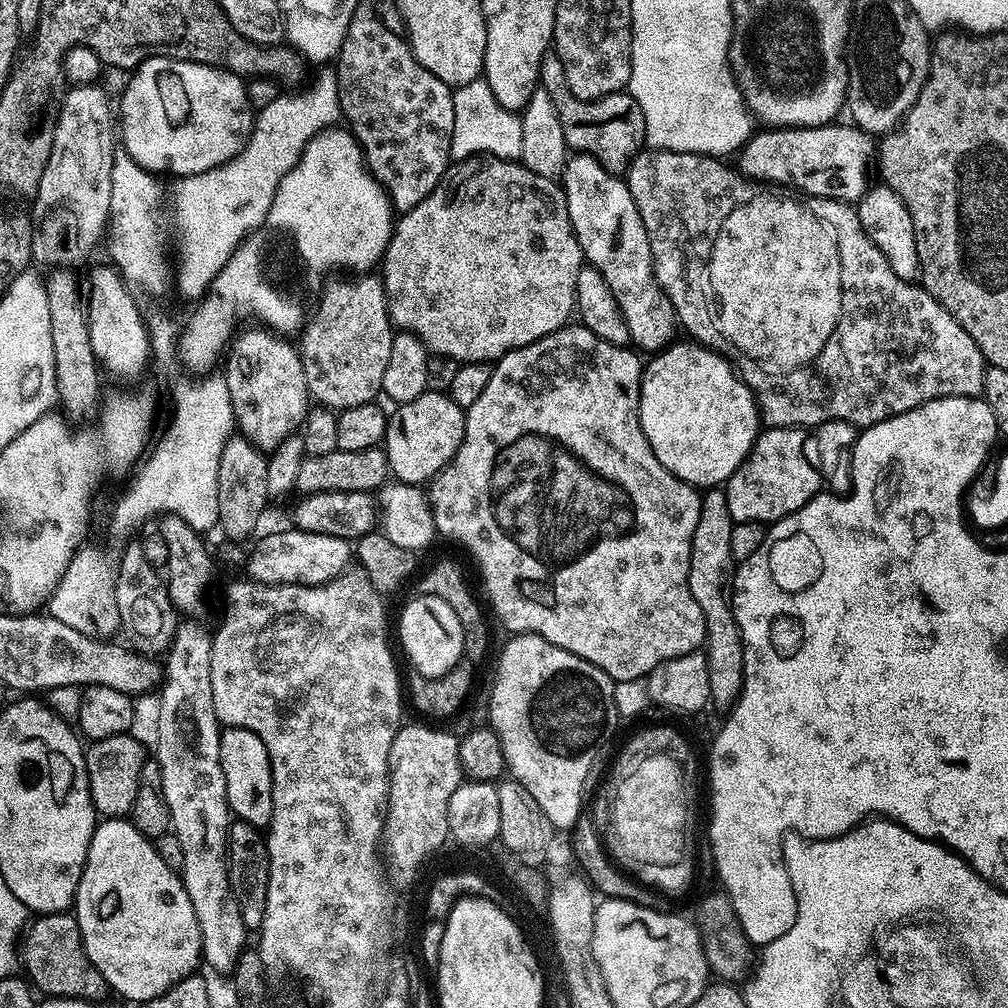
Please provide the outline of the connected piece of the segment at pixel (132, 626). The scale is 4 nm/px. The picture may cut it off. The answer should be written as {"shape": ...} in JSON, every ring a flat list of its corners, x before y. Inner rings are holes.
{"shape":[[129,542,120,552,120,565,114,598,118,602,118,618,123,639,140,653,164,654,172,645,178,613,172,605,165,577,142,554,142,543]]}

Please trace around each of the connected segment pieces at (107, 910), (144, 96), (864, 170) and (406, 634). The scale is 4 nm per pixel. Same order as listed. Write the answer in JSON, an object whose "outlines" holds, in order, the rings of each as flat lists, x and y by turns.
{"outlines":[[[104,818,97,823,90,842,88,857,82,870,82,878,78,882,78,890,74,901,74,915,82,934,86,958,90,958,90,962,98,970,98,974,102,974,102,978,108,983,108,987,113,993,117,992,118,995,133,1000,136,1006,142,1006,146,1001,166,994,166,990,170,990,170,986,182,982,187,976,193,975,199,969,196,967,201,967,202,934,198,926,198,914,194,914,194,906,190,906,190,894,186,894,183,879,178,875,177,869,166,866,166,862,160,857,160,851,157,850,155,843,149,837,143,836,134,827,131,819]],[[149,56,143,60,128,80,118,100,118,136,123,151,147,172,173,172,173,177,193,176,234,158,244,148,252,133,254,109,248,101,245,81,233,72,195,64,189,60,175,60,169,56]],[[840,123,820,124,817,128,769,127,760,130,764,132,757,131,739,149,739,171,758,182,801,188,804,191,801,193,808,198,858,202,870,187,868,167,874,164,874,140,863,128]],[[413,595,413,600,400,612,400,644,421,676,441,676,463,657,462,625,454,610,442,598]]]}

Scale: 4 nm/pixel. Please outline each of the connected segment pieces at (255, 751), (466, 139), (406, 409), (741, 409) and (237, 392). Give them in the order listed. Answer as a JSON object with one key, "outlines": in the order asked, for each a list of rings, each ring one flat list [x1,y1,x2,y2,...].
{"outlines":[[[225,727,220,733,220,761,226,774,226,798,231,815,261,830,272,817,272,767,262,738,245,728]],[[481,78,466,82,466,86,455,89,454,134,452,135,453,161,465,160,467,156,500,156,504,160,519,161,522,154,522,122,517,113,512,112,490,90,487,80]],[[427,391,414,398,414,402,399,405,395,411,396,413,388,416,388,429,382,445,384,451,388,453,388,471,401,484,423,485,435,478,454,458,464,437,465,409,456,405,445,393]],[[695,342,680,343,669,344,663,352,657,352,649,359,652,361,647,361,644,369,644,379,640,381,640,425,650,442,650,450,654,450,654,458,658,458,658,462,662,462,662,466,666,466,666,470,670,470,670,474,674,474,679,480,685,480,697,490,707,490,723,485,728,481,734,474,734,470,738,470,738,466,742,466,742,462,750,454,757,436,762,431,760,409,751,388,740,379,735,367,725,360,721,353]],[[268,330,259,331,244,332,237,340,235,337,231,341,227,353,228,369,222,372,222,378,230,390,239,435,261,452,271,454,286,437,303,425,310,397,299,351,284,341,287,339]]]}

